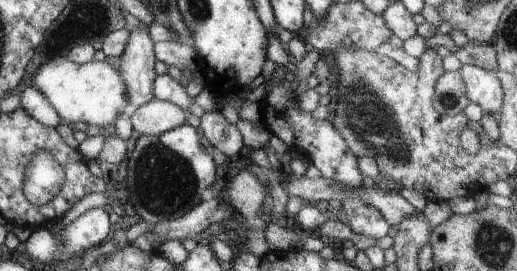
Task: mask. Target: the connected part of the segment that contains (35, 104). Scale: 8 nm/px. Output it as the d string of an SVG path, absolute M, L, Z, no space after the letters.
M34 85L23 90L19 95L19 100L21 100L21 108L27 110L27 114L35 118L37 122L41 122L43 126L58 130L60 124L63 123L57 110L51 106L49 98L41 94L41 90L37 90Z

